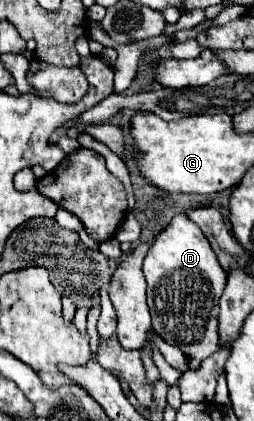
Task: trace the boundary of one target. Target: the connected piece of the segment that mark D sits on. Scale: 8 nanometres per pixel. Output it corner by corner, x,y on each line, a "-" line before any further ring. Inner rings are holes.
175,215
153,239
143,261
143,275
147,281
147,305
155,333
169,345
179,347
189,359
203,361
211,357
219,343
217,313
227,275
219,267
209,241
187,215

